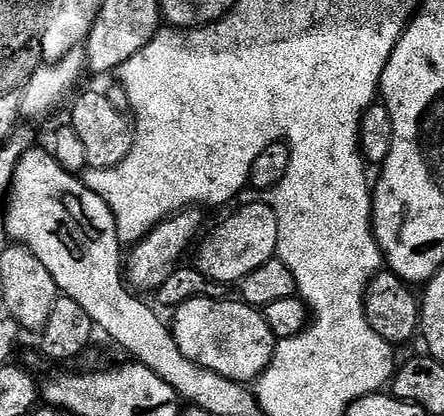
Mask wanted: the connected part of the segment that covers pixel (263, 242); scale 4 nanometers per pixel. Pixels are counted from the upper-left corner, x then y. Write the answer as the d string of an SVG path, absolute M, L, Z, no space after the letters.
M268 202L243 206L209 233L210 231L196 246L197 253L193 265L210 281L222 285L238 283L249 272L272 260L279 248L280 235L278 235L276 211Z

